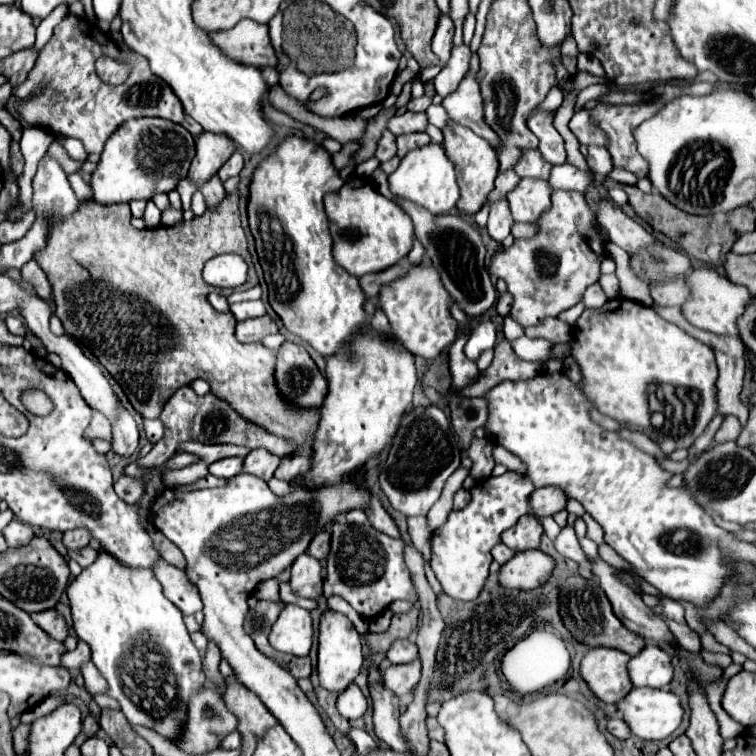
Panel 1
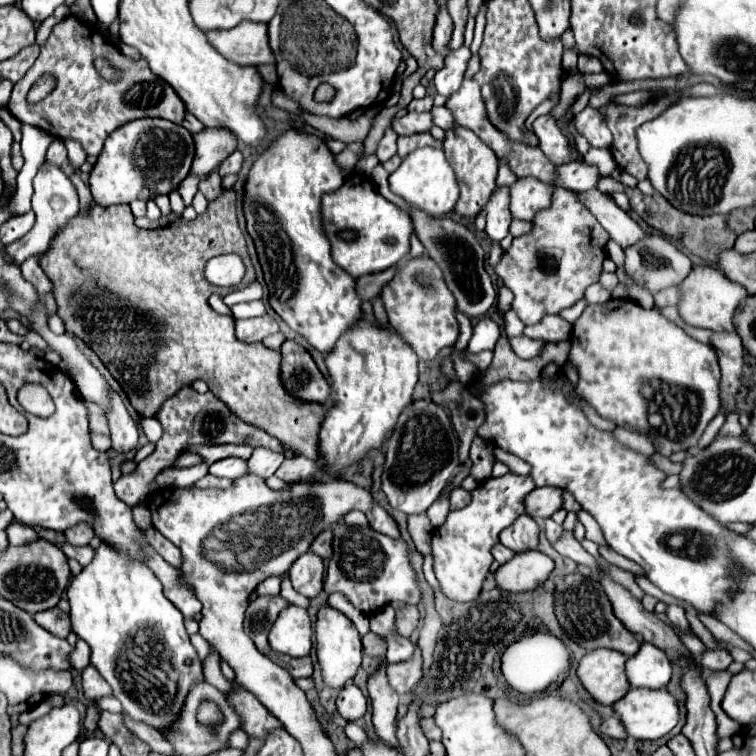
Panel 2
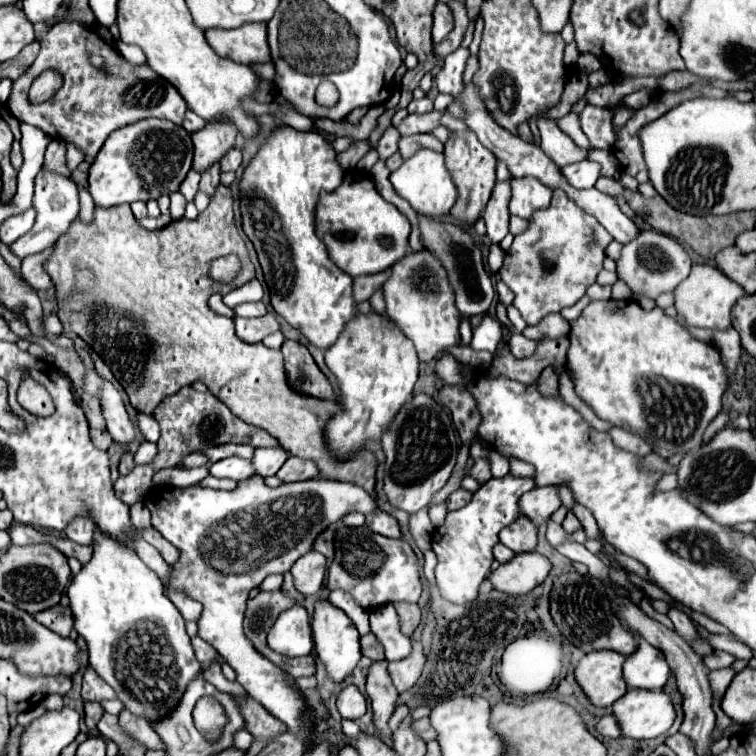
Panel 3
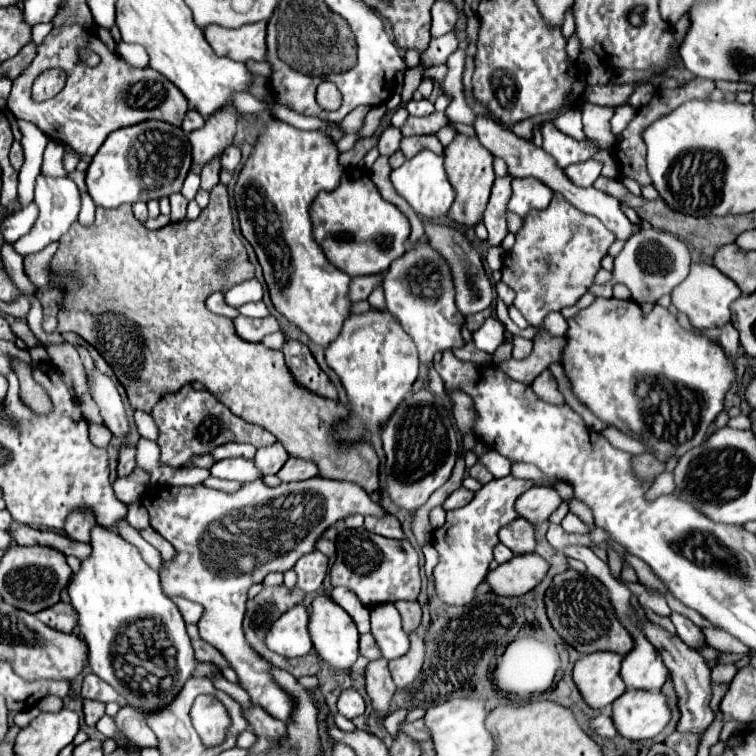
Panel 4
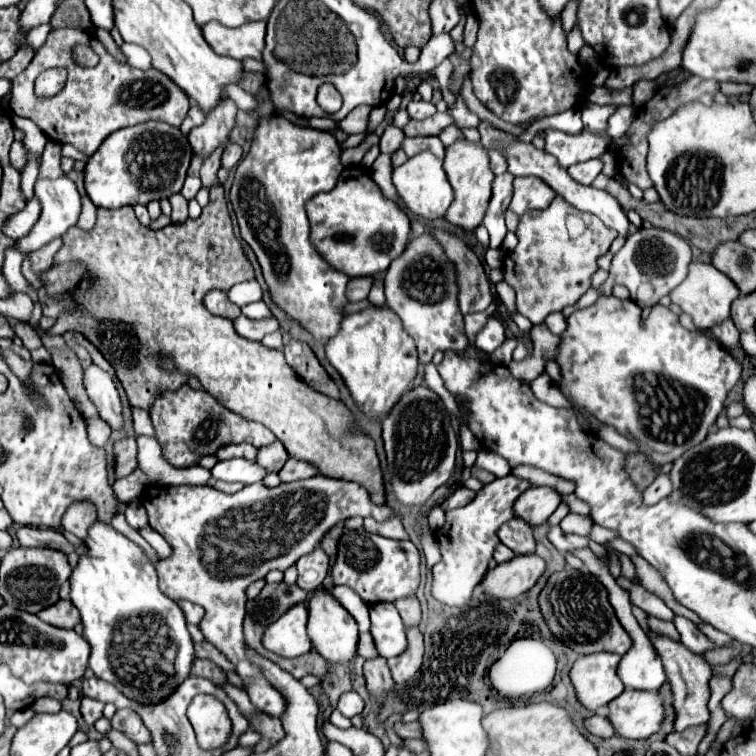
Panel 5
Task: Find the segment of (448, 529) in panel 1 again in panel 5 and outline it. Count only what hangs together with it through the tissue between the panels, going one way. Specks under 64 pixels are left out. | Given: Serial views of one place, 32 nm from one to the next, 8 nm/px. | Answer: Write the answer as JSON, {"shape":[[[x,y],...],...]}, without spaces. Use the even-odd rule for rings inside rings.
{"shape":[[[508,474],[486,484],[470,504],[446,512],[446,524],[436,532],[442,550],[442,560],[432,568],[432,596],[438,602],[458,608],[468,604],[474,586],[480,584],[482,576],[488,570],[488,562],[492,560],[494,548],[500,544],[496,530],[504,522],[514,518],[512,506],[526,488],[530,488],[528,480]]]}

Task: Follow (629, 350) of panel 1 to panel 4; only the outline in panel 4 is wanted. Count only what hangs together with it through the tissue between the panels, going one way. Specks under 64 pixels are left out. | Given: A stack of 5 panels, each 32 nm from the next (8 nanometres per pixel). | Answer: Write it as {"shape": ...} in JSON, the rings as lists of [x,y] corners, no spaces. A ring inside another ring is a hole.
{"shape":[[[596,298],[592,306],[580,310],[568,320],[566,346],[562,352],[562,368],[570,382],[572,394],[602,422],[642,438],[660,462],[682,456],[706,438],[708,426],[724,408],[724,396],[736,382],[736,366],[724,350],[710,338],[684,330],[676,316],[662,306],[654,306],[650,314],[642,314],[634,300]]]}

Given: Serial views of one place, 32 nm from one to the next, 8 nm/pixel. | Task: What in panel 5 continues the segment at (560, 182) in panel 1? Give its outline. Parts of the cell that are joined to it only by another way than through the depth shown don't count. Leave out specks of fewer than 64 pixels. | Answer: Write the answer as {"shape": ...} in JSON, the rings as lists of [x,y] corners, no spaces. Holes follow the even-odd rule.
{"shape":[[[588,160],[588,162],[580,162],[568,168],[568,174],[578,180],[580,184],[592,184],[594,178],[602,172],[602,162],[600,160]]]}

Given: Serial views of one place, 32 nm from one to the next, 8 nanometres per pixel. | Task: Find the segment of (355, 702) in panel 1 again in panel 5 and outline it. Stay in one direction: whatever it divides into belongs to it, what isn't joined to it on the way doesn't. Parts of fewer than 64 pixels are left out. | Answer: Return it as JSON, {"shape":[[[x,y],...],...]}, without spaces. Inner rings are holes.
{"shape":[[[354,690],[342,694],[340,700],[338,700],[338,710],[340,710],[346,718],[352,718],[352,716],[360,714],[362,708],[364,708],[364,702],[362,702],[362,698],[360,698]]]}

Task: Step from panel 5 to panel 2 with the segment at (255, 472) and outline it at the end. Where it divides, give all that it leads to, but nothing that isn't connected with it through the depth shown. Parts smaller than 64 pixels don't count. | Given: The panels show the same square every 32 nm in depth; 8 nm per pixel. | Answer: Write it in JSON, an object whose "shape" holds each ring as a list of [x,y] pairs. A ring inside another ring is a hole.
{"shape":[[[224,458],[224,460],[218,460],[210,466],[210,474],[218,476],[218,478],[236,480],[240,476],[250,474],[250,470],[248,470],[246,460],[242,460],[242,458]]]}

